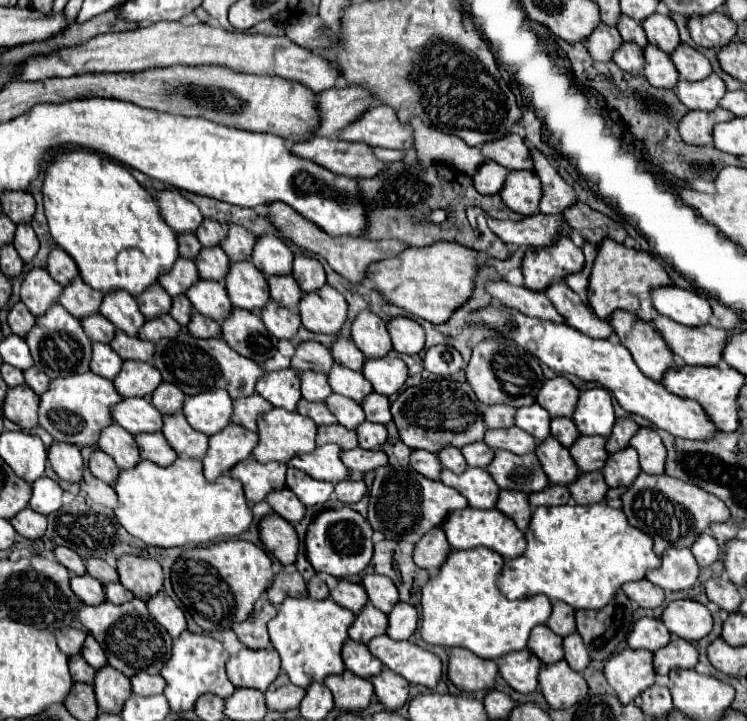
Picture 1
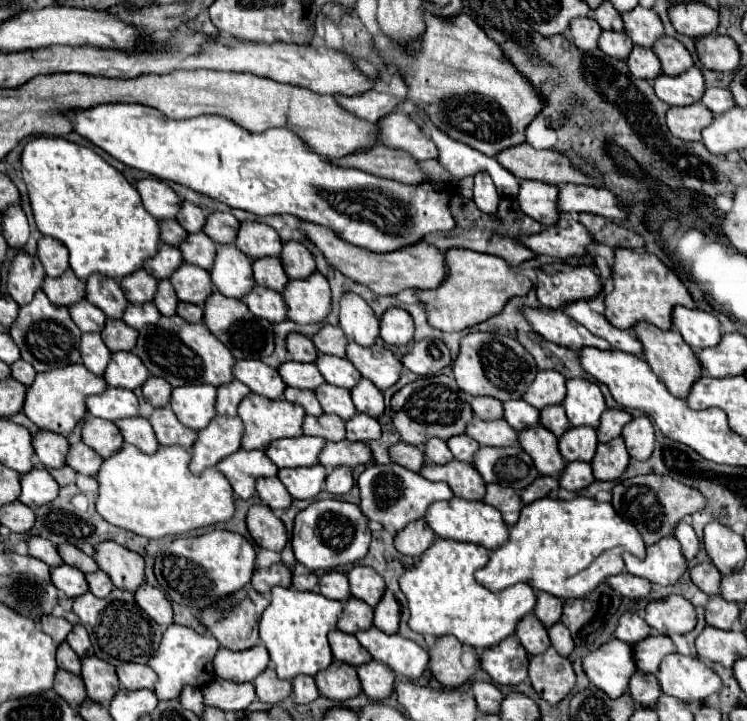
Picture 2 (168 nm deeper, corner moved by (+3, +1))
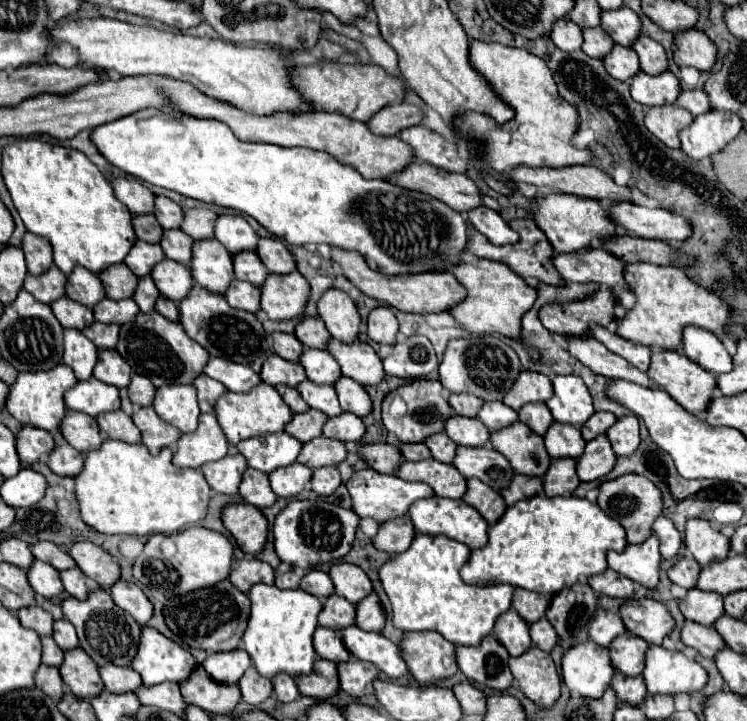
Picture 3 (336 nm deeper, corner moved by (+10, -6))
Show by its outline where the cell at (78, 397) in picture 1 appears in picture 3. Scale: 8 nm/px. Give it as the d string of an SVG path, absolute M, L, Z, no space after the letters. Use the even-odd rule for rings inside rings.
M60 364L58 368L50 368L46 372L20 372L18 380L10 386L6 408L20 424L32 424L36 428L52 432L60 426L60 420L64 418L66 412L64 392L74 384L76 376L74 372L70 372L70 368L66 368L66 364Z

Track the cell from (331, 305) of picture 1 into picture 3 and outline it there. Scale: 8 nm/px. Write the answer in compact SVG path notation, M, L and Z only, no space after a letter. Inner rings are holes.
M298 270L290 274L268 274L260 286L260 310L270 320L300 318L310 286Z

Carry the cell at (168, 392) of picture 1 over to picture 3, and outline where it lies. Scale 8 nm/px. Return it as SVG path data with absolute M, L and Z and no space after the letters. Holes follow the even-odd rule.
M132 374L130 386L128 386L128 398L132 404L150 406L154 400L154 394L156 394L156 388L154 384L150 384L150 380L146 380L146 376Z

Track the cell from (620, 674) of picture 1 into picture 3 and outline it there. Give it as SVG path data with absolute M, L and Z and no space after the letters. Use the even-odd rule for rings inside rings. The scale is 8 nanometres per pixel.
M594 642L574 644L562 656L562 680L570 688L586 698L600 698L610 686L614 668L610 666L608 648Z

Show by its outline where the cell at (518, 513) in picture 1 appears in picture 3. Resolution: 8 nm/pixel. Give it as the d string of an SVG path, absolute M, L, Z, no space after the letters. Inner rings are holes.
M468 478L468 490L462 500L474 506L488 524L494 524L506 510L502 496L496 490L486 488L486 484L482 484L478 478Z

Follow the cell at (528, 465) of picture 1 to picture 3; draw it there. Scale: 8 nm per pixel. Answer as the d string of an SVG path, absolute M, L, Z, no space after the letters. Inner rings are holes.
M458 446L452 466L456 466L464 478L478 478L494 490L506 488L514 478L510 462L490 446L482 448Z

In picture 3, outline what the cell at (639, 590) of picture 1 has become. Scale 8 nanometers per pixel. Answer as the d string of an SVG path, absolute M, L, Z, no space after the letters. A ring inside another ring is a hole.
M606 568L606 572L598 574L598 576L590 576L588 578L590 588L594 588L596 594L604 594L604 596L612 596L612 598L630 598L634 592L634 582L630 582L628 578L624 578L622 574Z

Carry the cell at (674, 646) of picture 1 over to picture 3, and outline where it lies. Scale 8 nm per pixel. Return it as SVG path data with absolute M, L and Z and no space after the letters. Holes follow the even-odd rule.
M624 632L608 646L612 668L626 676L638 676L644 670L646 648L648 644L642 638L634 636L632 632Z

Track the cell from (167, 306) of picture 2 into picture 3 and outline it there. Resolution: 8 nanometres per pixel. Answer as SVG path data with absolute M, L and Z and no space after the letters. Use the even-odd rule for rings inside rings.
M146 276L146 278L138 278L138 288L134 290L134 302L138 304L138 308L140 308L140 312L150 312L150 310L154 310L154 302L156 302L156 298L158 298L160 294L158 294L158 288L154 286L154 282L152 282L152 278L150 276Z

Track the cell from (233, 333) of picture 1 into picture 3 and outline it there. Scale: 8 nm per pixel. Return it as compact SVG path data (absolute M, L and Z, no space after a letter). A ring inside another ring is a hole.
M194 284L190 296L178 302L178 312L180 324L186 330L186 334L192 340L196 340L202 348L206 348L210 356L222 356L226 360L248 366L256 356L264 354L264 328L256 314L230 308L222 294L206 292L206 288L196 288Z

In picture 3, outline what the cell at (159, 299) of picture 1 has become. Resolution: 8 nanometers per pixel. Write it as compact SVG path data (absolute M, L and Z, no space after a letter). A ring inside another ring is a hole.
M114 264L114 268L110 268L110 272L102 272L102 276L98 276L104 284L106 296L112 300L122 300L122 298L132 298L134 288L138 284L138 278L130 272L130 268L126 268L126 264Z

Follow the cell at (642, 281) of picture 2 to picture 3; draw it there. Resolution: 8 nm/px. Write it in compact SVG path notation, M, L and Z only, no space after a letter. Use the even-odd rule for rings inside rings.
M630 264L626 266L624 278L636 296L636 304L626 314L626 318L618 320L618 334L622 338L644 346L658 346L662 350L678 350L682 346L682 330L686 326L698 326L714 332L718 340L730 336L726 332L730 306L724 302L722 296L690 280L686 272L678 272L678 268L674 266Z

